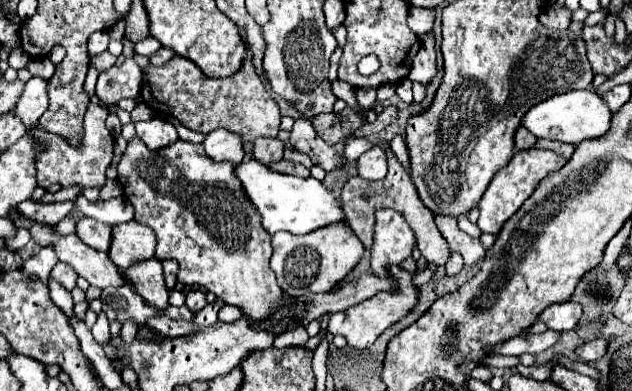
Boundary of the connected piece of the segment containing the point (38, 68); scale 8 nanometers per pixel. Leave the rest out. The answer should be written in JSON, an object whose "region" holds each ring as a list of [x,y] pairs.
{"region":[[[48,57],[31,58],[28,61],[26,68],[33,77],[41,77],[45,80],[51,78],[55,72],[55,65]]]}

